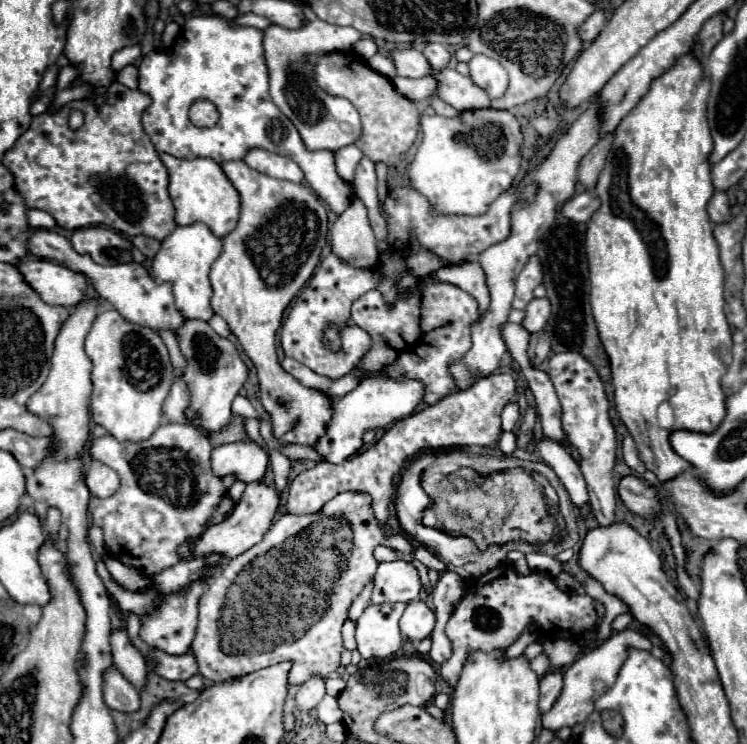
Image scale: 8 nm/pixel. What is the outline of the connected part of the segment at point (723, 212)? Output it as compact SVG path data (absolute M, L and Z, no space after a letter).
M715 191L715 195L711 197L711 201L707 205L707 213L709 213L709 219L713 223L727 223L727 221L731 221L731 209L729 209L727 193Z

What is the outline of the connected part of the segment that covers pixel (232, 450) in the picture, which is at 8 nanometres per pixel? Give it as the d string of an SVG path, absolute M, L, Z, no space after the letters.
M253 441L221 445L211 453L211 469L219 479L231 475L243 483L259 481L265 475L267 463L269 457L265 449Z

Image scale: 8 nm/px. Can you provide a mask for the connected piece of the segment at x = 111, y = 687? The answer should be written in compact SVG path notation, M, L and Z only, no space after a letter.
M115 665L107 667L103 673L103 699L107 707L117 711L139 709L139 689L129 683Z

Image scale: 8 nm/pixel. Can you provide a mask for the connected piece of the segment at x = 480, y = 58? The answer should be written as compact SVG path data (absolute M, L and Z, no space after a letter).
M475 55L469 61L469 77L489 95L489 99L503 97L509 85L507 71L499 65L499 61L485 55Z

